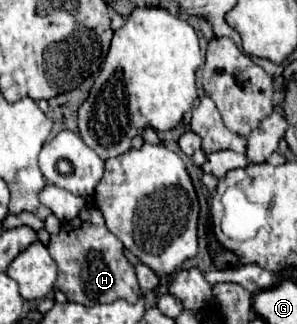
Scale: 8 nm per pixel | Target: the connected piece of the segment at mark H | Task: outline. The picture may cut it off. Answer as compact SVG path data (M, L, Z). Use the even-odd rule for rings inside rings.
M96 203L82 209L76 219L62 223L60 231L50 237L48 249L58 263L56 287L66 293L68 301L92 305L128 299L128 303L136 303L142 297L134 267L124 255L124 245L114 233L108 231Z

